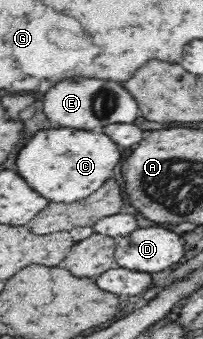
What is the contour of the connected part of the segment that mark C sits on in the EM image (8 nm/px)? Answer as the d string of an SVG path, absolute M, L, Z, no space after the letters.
M50 128L38 130L30 138L30 142L20 148L16 156L16 172L48 202L72 204L88 198L113 178L112 172L120 164L120 160L122 158L118 146L104 134L70 128Z

